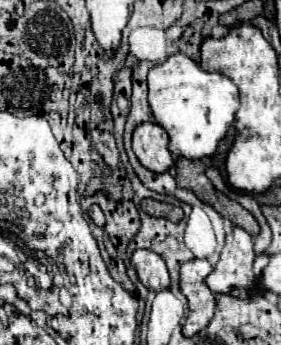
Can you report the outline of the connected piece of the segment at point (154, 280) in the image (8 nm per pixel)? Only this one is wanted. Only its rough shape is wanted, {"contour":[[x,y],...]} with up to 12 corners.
{"contour":[[137,249],[131,263],[147,289],[169,287],[161,255]]}

